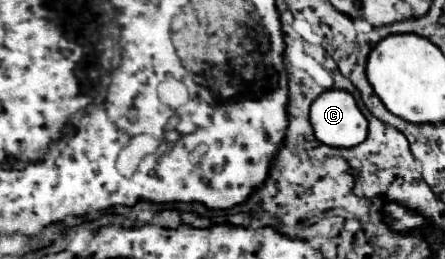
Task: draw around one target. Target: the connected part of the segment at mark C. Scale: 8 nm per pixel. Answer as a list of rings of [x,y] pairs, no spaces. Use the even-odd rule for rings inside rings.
[[[329,89],[311,105],[311,125],[315,137],[339,149],[349,149],[367,139],[367,119],[359,111],[351,93]]]

